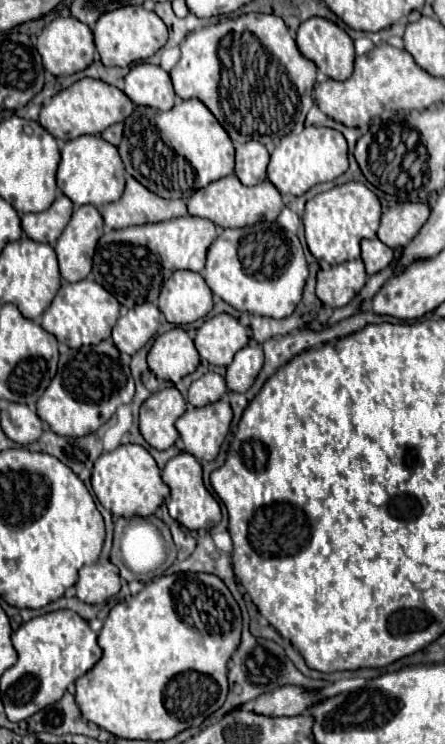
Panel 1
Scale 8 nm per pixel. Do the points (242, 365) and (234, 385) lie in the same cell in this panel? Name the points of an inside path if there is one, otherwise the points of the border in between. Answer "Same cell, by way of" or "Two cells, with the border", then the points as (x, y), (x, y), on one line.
Same cell, by way of (232, 374)

